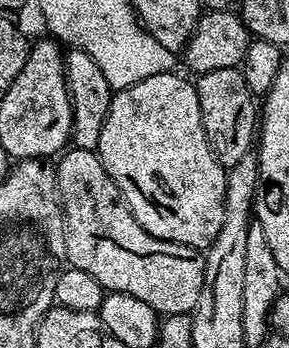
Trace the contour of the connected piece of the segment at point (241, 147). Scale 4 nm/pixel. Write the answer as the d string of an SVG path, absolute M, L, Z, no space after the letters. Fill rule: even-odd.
M226 67L225 69L213 69L213 73L205 73L194 80L195 92L199 98L201 117L205 125L207 140L211 148L215 150L217 161L223 167L230 169L241 161L252 150L257 139L257 99L252 95L249 85L245 81L242 70L239 67Z

